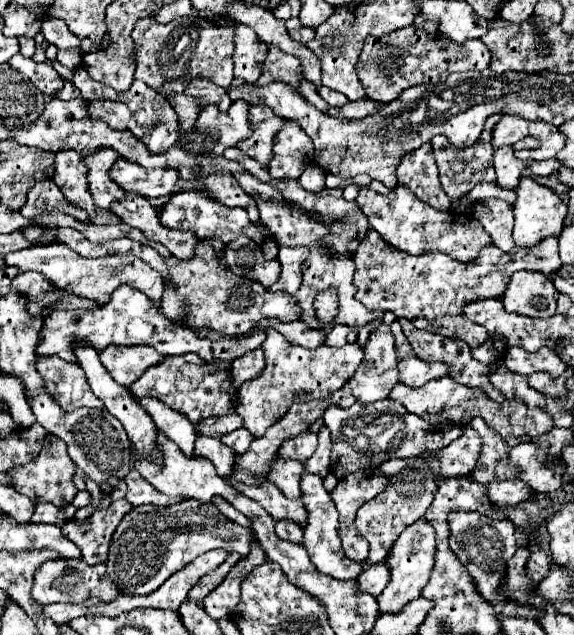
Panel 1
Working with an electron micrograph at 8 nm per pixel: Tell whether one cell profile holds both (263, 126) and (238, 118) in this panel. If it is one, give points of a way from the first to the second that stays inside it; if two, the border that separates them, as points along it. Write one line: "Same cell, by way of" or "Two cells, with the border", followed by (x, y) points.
Two cells, with the border (236, 146), (240, 144), (240, 141), (247, 139), (249, 134), (252, 134), (253, 125), (249, 120), (251, 106)

